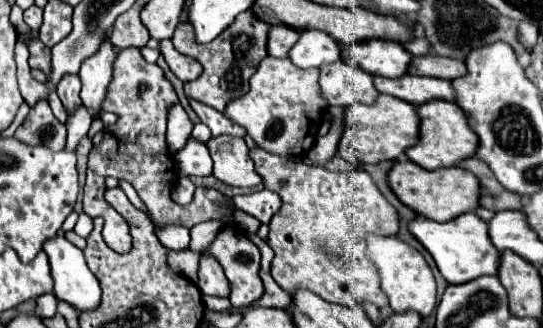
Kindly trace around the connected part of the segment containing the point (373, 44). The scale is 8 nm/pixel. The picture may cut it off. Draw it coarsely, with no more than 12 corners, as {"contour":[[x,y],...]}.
{"contour":[[399,42],[347,46],[343,58],[373,76],[401,78],[413,56]]}

